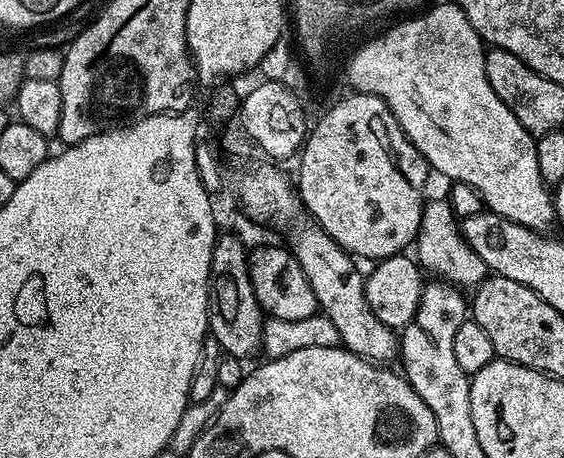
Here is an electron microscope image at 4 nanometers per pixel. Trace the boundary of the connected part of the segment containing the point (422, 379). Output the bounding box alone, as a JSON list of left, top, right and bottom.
[399,280,475,436]

